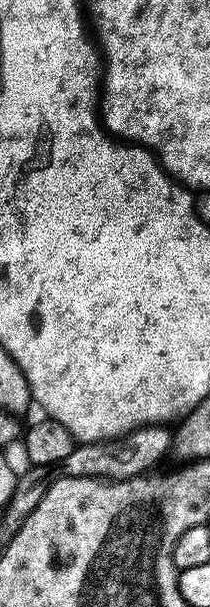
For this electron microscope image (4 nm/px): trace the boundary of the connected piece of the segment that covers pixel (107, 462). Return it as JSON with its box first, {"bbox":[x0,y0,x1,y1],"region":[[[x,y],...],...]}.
{"bbox":[61,424,173,478],"region":[[[163,424],[141,426],[130,430],[119,438],[102,438],[99,442],[78,443],[67,459],[61,463],[62,473],[69,478],[134,478],[137,474],[150,471],[154,462],[159,462],[172,449],[173,434]]]}

